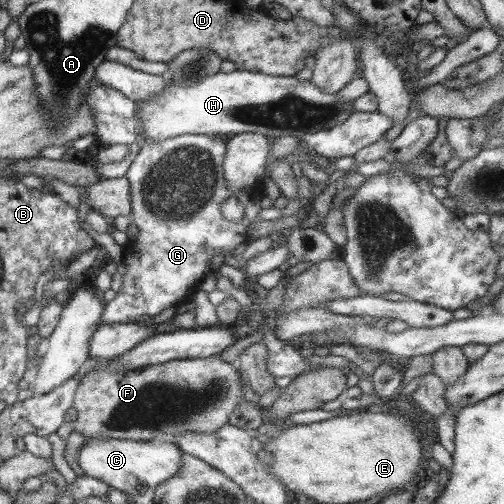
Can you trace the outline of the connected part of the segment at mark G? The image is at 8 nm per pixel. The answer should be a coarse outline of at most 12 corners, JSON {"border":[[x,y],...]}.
{"border":[[144,140],[125,171],[137,228],[101,323],[178,307],[244,243],[260,185],[219,211],[225,142]]}

